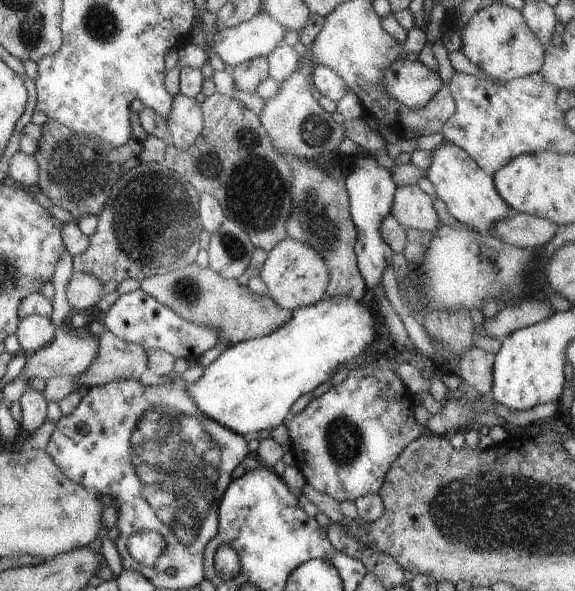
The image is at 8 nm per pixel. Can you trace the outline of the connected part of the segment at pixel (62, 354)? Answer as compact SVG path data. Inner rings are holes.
M59 327L54 339L28 357L24 371L28 379L54 376L81 376L93 364L99 352L99 341L95 335L74 336L68 327Z

